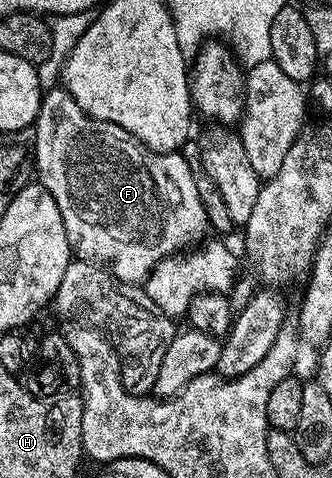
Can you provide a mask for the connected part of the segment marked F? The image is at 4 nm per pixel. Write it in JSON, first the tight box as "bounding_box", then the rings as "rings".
{"bounding_box":[34,86,209,282],"rings":[[[63,86],[43,93],[35,132],[34,172],[38,183],[54,194],[54,202],[64,202],[62,222],[66,222],[66,238],[75,259],[88,260],[88,244],[96,244],[100,264],[103,260],[116,260],[116,268],[120,268],[128,260],[132,280],[140,282],[160,260],[177,253],[190,240],[205,235],[204,228],[206,232],[209,227],[206,210],[202,198],[198,198],[194,174],[180,152],[150,150],[134,134],[122,130],[122,126],[86,114]]]}

